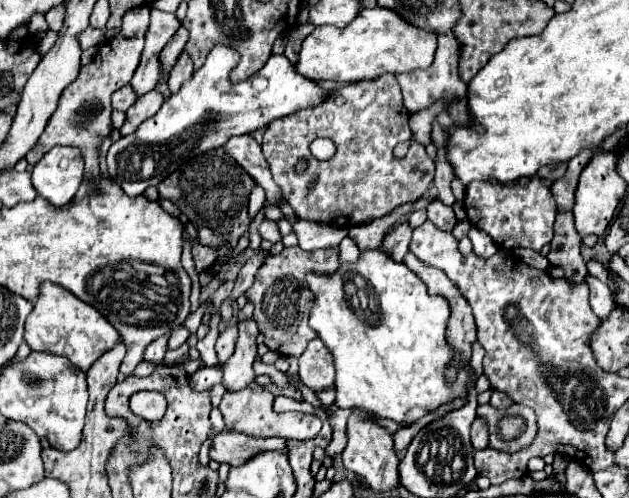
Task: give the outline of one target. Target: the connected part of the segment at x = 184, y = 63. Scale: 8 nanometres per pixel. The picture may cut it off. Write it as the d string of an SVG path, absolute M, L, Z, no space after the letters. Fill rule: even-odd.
M182 53L180 57L178 57L178 61L176 61L176 65L174 65L174 71L170 73L170 77L168 77L168 89L172 91L172 93L176 93L178 89L180 89L180 85L186 81L186 79L190 79L190 75L194 73L194 69L192 69L192 61L190 61L190 57L186 57L188 53Z

